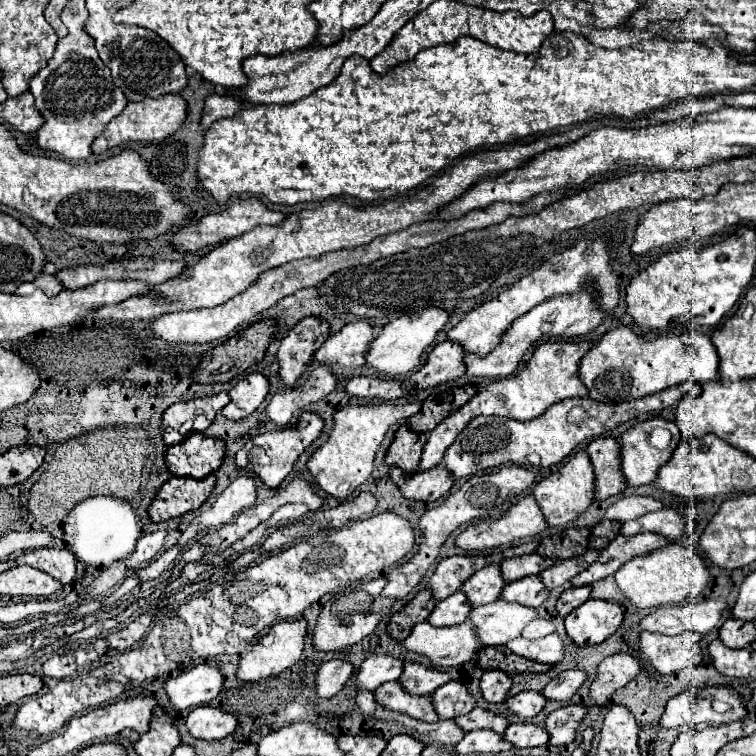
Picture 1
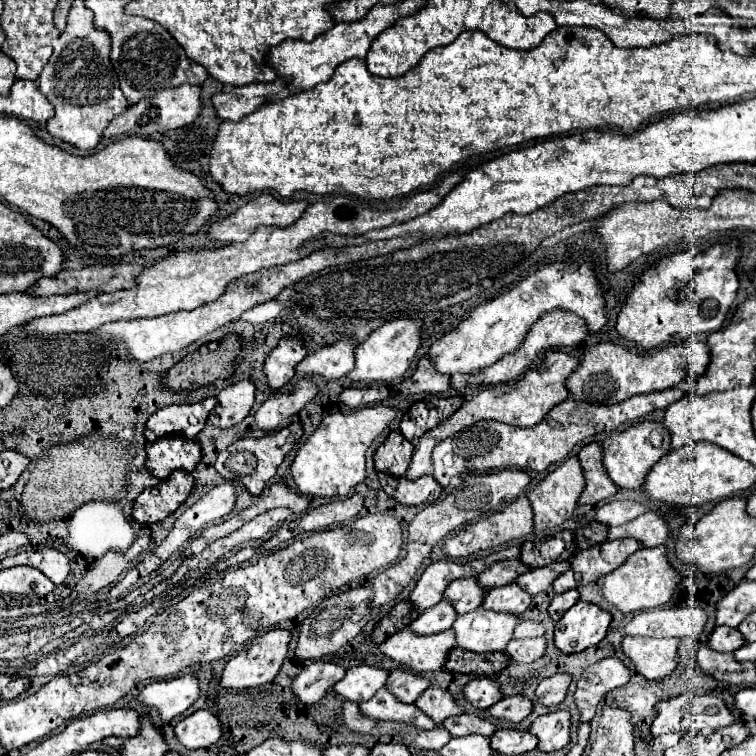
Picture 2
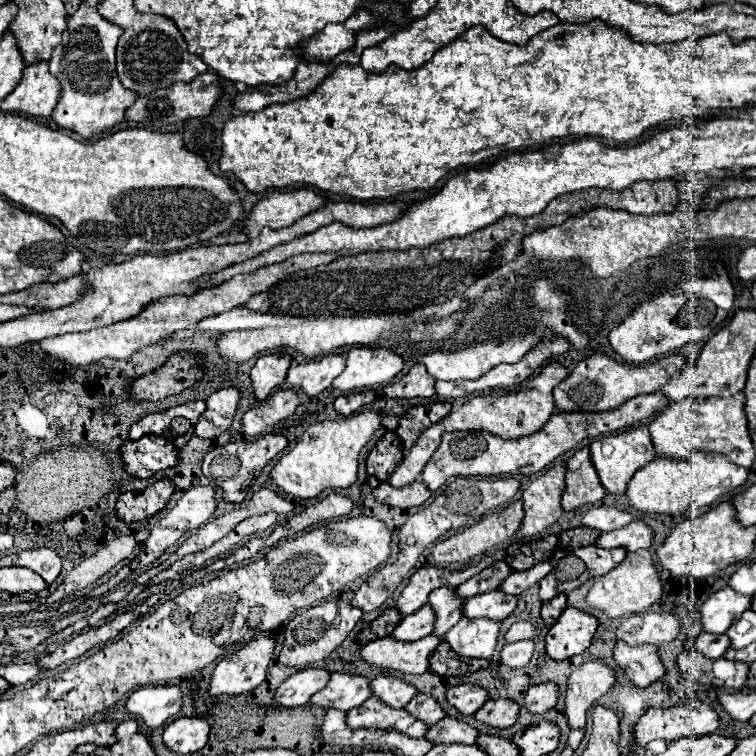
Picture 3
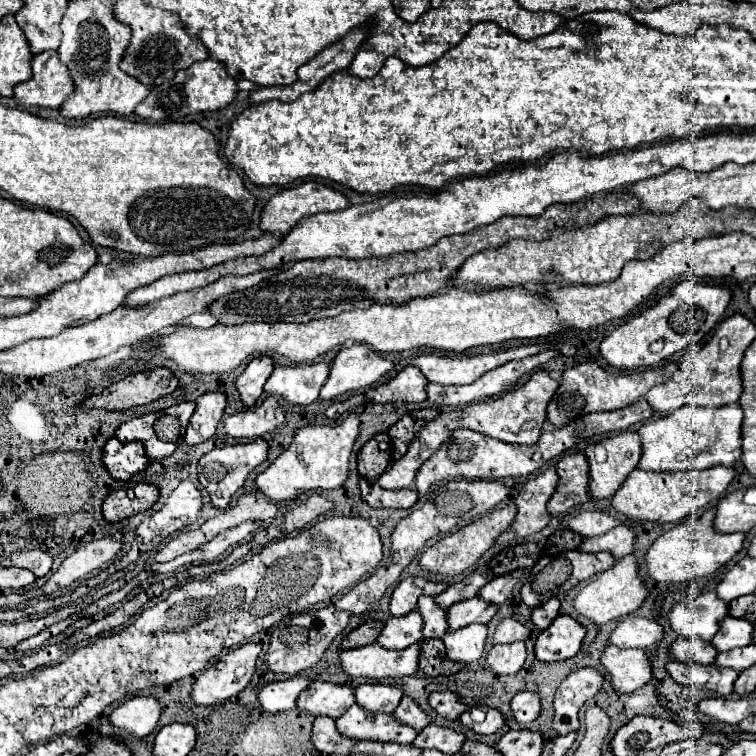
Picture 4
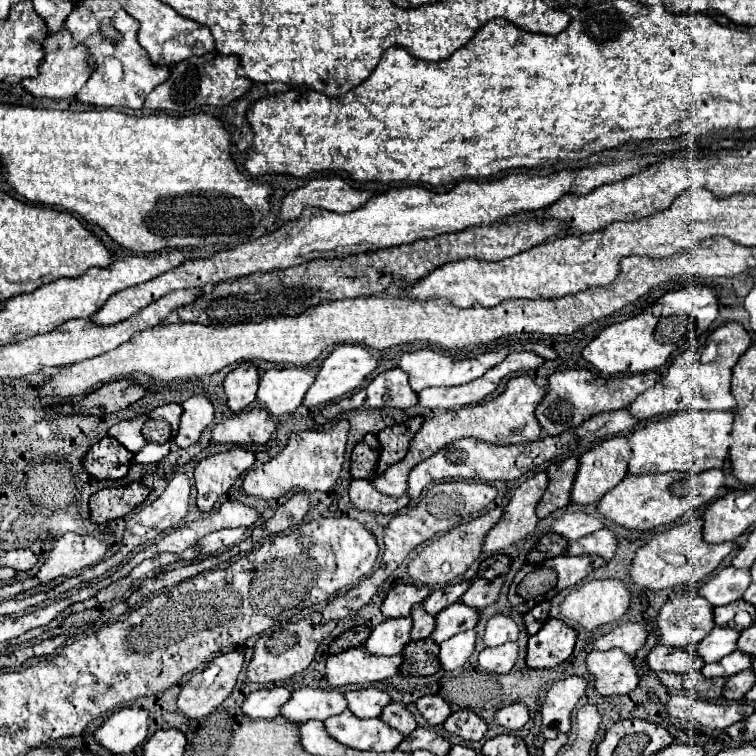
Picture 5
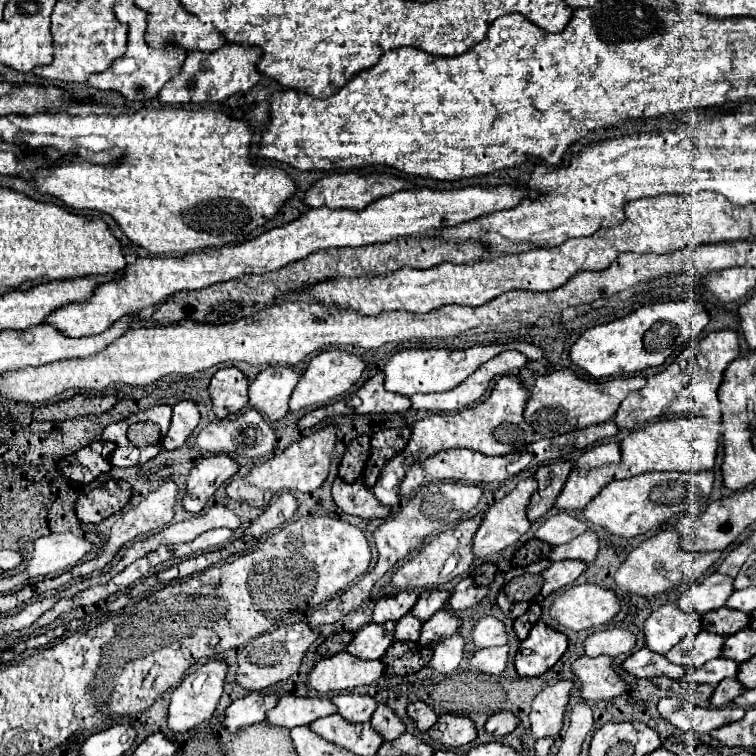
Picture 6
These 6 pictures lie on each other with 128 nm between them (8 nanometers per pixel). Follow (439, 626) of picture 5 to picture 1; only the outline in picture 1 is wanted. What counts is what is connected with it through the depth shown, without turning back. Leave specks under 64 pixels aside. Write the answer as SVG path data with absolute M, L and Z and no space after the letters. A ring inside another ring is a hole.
M528 576L528 578L520 578L516 582L510 582L504 592L502 592L502 600L506 602L518 602L530 608L538 608L546 598L548 598L548 588L544 586L544 582L540 580L540 576Z

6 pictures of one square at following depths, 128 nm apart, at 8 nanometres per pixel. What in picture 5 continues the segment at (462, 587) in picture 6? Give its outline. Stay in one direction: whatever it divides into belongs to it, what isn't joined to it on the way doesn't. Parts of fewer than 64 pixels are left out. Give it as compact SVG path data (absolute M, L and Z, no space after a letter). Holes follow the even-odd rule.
M498 576L494 580L476 578L472 586L468 588L468 592L460 598L460 602L466 606L474 606L474 608L486 608L498 600L502 584L504 584L504 576Z

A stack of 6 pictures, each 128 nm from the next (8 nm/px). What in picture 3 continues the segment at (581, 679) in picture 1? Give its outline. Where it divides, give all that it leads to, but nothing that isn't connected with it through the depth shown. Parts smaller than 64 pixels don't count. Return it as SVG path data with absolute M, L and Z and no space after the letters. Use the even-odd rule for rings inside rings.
M546 682L546 684L540 684L540 686L532 686L526 694L526 700L524 700L524 706L532 712L532 714L544 714L548 712L550 708L556 706L558 702L558 684L552 684L552 682Z

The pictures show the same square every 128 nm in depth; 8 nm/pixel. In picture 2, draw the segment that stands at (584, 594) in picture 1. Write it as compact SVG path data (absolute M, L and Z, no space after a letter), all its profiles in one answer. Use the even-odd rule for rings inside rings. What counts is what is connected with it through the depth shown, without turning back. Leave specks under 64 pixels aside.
M568 590L568 592L564 592L564 594L556 594L554 600L552 600L552 604L550 604L550 608L548 608L552 620L554 620L554 622L560 620L562 614L578 602L578 598L580 598L578 590Z

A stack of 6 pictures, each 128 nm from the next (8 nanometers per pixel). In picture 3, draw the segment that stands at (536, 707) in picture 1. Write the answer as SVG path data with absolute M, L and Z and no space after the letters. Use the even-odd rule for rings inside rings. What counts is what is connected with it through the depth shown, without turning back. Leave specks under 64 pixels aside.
M498 698L498 700L488 700L478 712L476 718L488 726L494 728L510 728L518 720L520 706L508 698Z

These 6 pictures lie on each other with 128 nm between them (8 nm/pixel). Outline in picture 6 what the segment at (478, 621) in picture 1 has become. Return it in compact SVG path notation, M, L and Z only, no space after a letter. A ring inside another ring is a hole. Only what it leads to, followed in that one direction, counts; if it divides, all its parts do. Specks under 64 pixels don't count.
M454 634L446 640L442 640L436 648L434 648L434 656L430 660L430 668L442 672L442 674L450 674L458 668L460 660L464 658L464 646L466 640L460 634Z

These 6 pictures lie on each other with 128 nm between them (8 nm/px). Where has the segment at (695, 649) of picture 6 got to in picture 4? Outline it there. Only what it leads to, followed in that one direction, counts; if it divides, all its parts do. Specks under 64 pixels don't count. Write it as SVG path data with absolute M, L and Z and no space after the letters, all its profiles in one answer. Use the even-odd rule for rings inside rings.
M728 616L728 618L724 618L712 644L718 652L742 648L742 646L748 646L752 642L752 632L754 632L754 624L750 620Z

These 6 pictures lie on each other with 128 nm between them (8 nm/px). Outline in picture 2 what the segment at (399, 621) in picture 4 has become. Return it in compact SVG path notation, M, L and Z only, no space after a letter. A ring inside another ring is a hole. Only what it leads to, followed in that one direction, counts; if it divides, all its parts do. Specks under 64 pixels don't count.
M442 600L436 606L428 608L422 612L422 616L418 616L418 620L414 620L410 624L410 630L414 630L416 634L436 634L442 630L452 628L454 620L458 618L456 610L452 608L450 600Z

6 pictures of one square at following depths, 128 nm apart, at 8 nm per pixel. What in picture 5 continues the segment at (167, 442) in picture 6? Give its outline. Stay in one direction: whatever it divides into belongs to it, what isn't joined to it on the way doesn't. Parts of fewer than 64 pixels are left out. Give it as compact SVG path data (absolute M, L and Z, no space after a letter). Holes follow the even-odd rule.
M192 396L182 406L184 406L184 414L180 420L178 434L174 436L174 442L180 448L188 448L190 444L198 442L200 434L212 424L214 406L212 400L206 396Z

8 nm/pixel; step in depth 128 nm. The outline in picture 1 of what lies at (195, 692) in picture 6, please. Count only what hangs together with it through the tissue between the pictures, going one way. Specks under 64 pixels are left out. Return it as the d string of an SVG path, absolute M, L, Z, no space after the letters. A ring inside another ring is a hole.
M294 620L294 622L278 622L270 628L270 634L266 634L260 642L256 642L252 646L252 650L240 660L238 664L238 678L244 682L256 682L256 680L264 680L270 676L276 676L280 672L284 672L286 668L294 666L302 652L304 652L304 638L306 638L306 620Z

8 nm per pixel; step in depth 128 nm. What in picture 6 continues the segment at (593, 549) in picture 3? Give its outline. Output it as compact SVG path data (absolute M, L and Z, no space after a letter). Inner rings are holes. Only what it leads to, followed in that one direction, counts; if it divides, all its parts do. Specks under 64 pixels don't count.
M540 560L532 566L528 566L528 572L540 574L546 582L542 592L536 596L536 600L546 598L548 594L556 592L558 588L564 588L568 584L574 584L574 580L588 568L588 564L580 560L562 560L562 562L552 562L552 560Z

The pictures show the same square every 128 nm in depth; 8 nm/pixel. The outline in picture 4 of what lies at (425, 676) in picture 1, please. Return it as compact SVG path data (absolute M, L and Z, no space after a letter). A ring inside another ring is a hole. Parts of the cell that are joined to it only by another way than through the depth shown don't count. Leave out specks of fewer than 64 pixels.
M360 684L356 702L368 712L394 712L402 700L402 690L388 684Z

